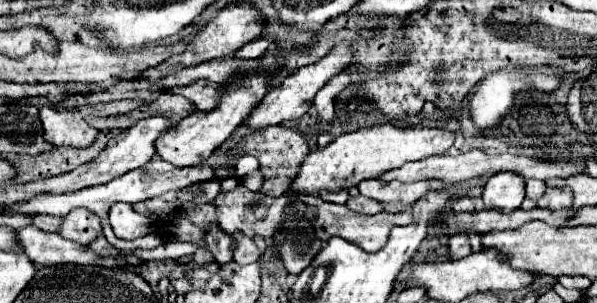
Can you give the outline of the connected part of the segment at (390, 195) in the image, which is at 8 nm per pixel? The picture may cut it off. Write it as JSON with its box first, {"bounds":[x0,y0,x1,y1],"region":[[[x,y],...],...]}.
{"bounds":[358,178,442,212],"region":[[[376,178],[362,180],[358,190],[366,190],[366,198],[374,198],[384,206],[384,212],[404,212],[406,206],[422,198],[428,190],[440,190],[442,182],[438,180],[422,180],[422,182],[382,182]]]}

